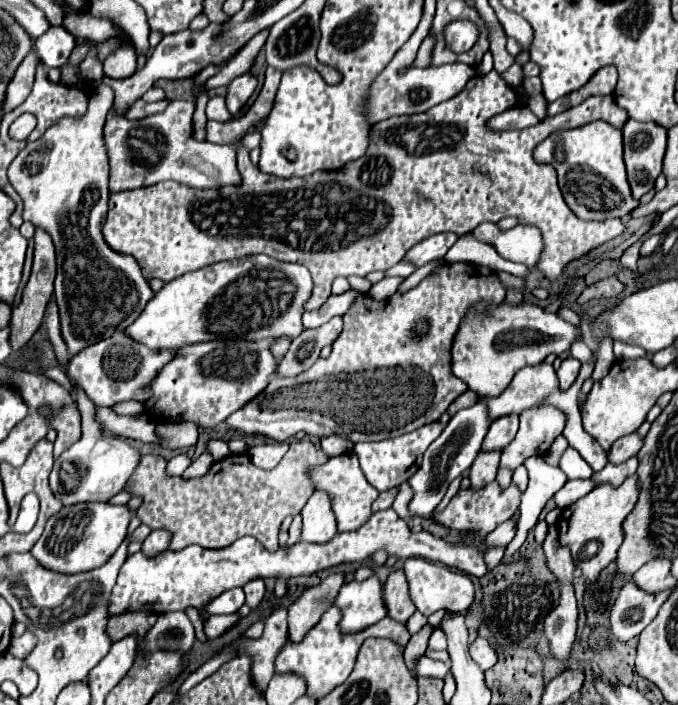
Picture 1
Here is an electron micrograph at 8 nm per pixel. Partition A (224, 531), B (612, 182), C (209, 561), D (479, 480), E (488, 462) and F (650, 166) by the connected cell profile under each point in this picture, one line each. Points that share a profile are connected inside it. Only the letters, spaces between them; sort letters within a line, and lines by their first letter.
A
B
C
D E
F

